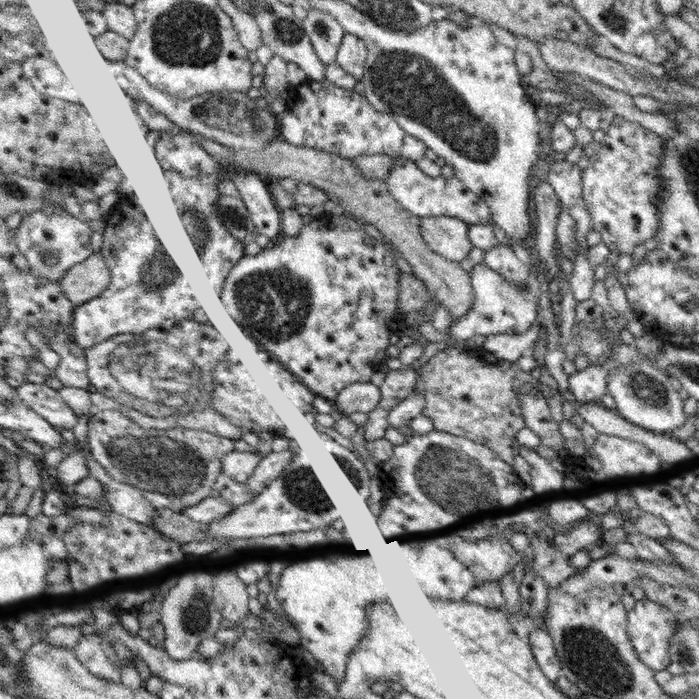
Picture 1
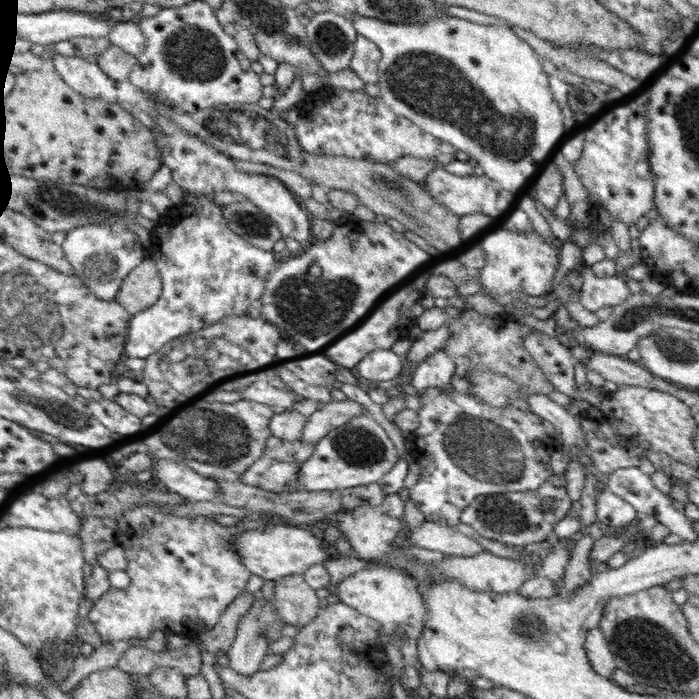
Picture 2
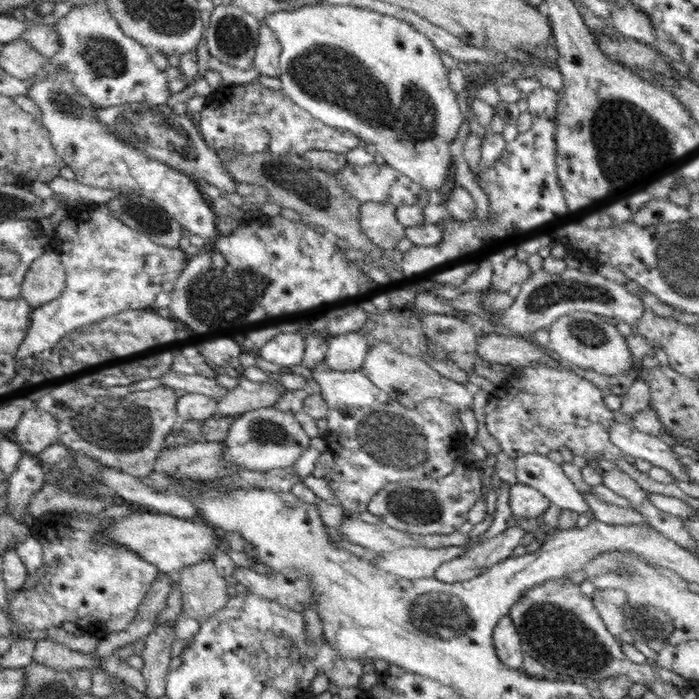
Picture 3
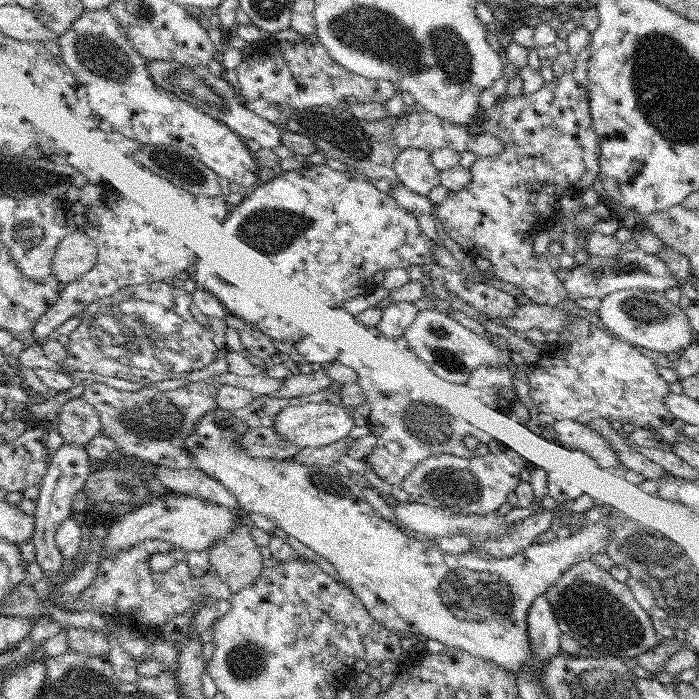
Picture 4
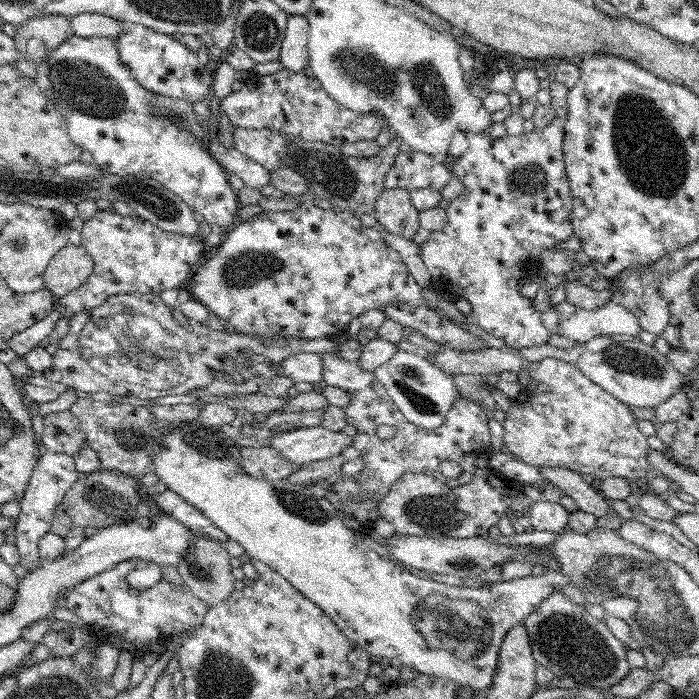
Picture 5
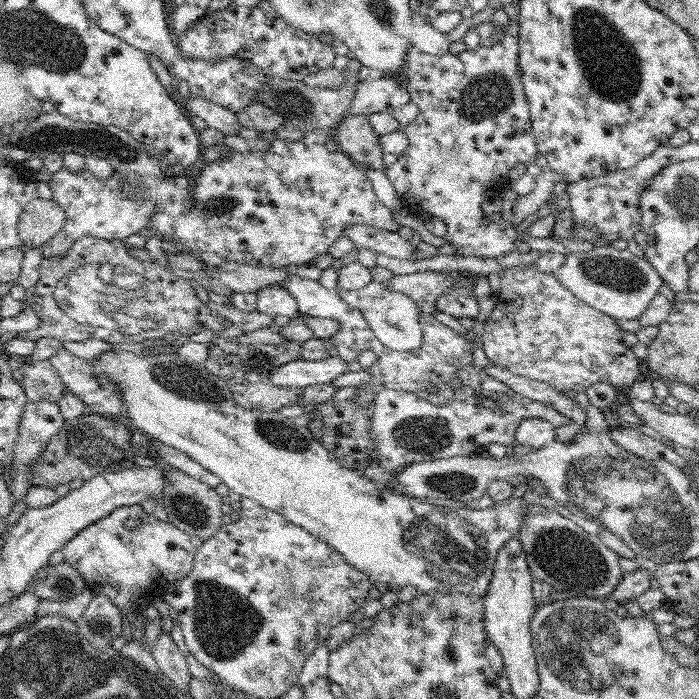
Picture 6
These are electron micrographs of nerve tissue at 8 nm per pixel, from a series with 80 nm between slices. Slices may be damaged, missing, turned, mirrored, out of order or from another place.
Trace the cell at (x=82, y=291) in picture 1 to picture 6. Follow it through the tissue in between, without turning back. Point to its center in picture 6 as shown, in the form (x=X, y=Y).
(x=41, y=219)

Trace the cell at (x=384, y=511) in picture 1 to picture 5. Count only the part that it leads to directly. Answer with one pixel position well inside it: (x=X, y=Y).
(x=464, y=438)

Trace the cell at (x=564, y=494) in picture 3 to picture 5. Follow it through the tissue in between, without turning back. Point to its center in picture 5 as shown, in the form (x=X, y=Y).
(x=511, y=468)

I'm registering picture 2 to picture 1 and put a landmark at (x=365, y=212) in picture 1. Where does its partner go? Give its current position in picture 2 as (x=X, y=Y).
(x=396, y=215)

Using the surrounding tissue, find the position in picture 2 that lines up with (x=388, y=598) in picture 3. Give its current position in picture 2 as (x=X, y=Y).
(x=479, y=608)

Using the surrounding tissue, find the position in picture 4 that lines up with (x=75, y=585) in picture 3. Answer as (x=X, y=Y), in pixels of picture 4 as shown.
(x=109, y=575)

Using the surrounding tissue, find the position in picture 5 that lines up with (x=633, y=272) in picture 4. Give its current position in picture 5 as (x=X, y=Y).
(x=609, y=320)

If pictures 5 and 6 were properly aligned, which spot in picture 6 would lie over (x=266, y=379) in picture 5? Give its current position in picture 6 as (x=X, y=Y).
(x=240, y=315)

